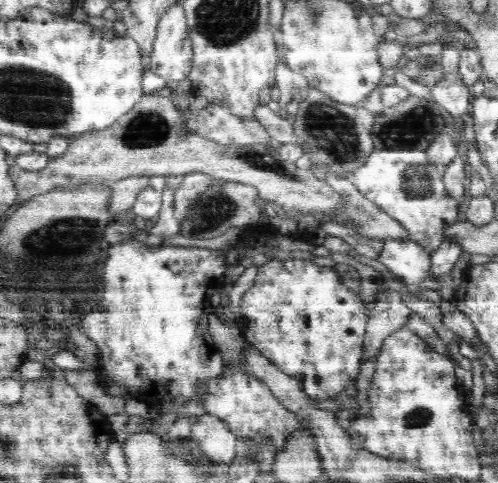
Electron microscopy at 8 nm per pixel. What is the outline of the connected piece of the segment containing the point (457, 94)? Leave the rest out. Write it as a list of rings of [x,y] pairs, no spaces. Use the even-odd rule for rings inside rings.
[[[458,71],[445,75],[431,89],[431,96],[444,108],[447,116],[456,118],[470,112],[472,91],[462,83],[462,77]]]

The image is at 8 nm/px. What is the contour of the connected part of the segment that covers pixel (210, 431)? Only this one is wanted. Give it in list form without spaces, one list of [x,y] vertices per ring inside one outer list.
[[[210,413],[199,416],[191,427],[191,438],[199,451],[213,460],[230,464],[237,456],[236,440],[223,420]]]

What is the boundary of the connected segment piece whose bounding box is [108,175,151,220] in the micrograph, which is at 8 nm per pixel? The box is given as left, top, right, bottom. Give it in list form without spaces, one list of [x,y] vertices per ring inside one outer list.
[[[136,175],[123,178],[110,185],[112,187],[112,198],[108,204],[108,213],[115,220],[128,208],[133,208],[138,192],[146,186],[150,186],[150,175]]]

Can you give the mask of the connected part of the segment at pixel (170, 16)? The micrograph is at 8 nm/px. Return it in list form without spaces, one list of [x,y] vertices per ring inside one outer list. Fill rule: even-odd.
[[[173,4],[158,22],[150,69],[163,79],[182,80],[191,74],[193,58],[194,47],[189,38],[184,8]]]

